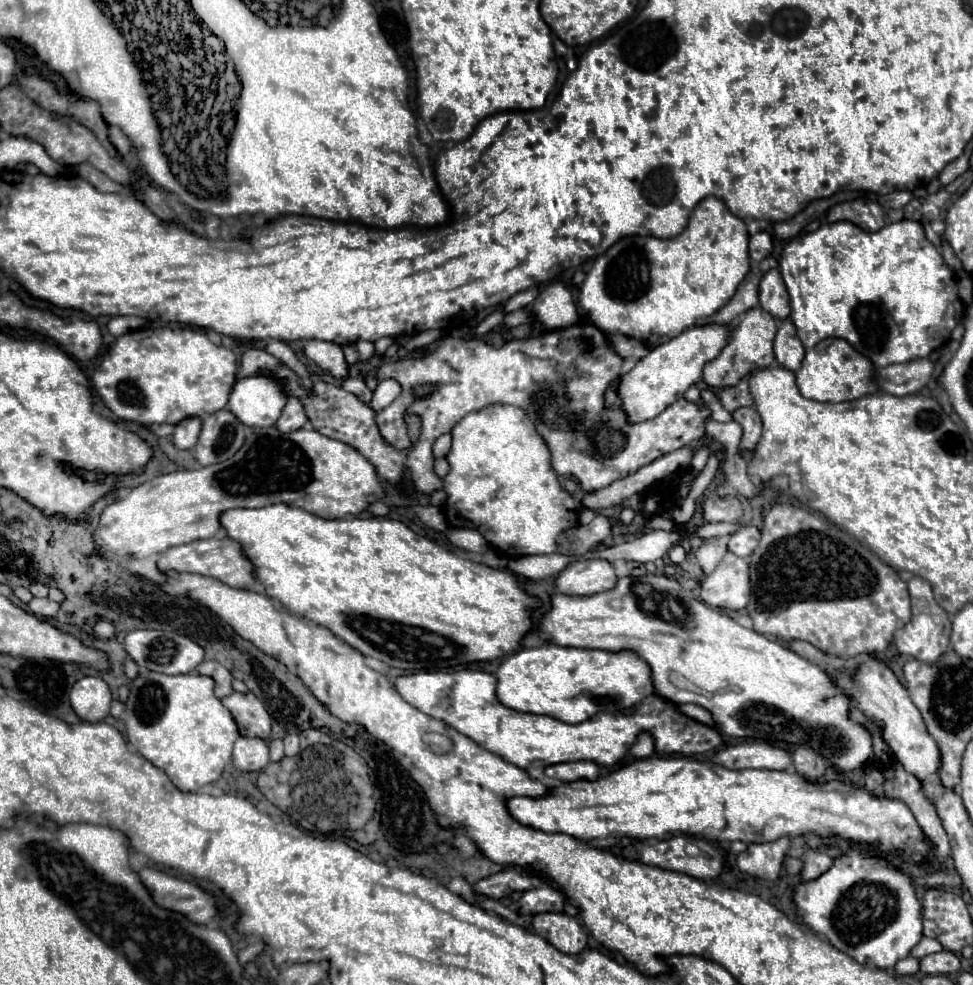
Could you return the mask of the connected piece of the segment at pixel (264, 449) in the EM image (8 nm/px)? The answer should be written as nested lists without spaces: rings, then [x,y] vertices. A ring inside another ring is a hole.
[[[275,426],[271,428],[253,428],[253,434],[245,440],[243,448],[229,458],[227,462],[219,462],[205,468],[195,470],[177,470],[165,476],[157,476],[151,482],[145,482],[131,492],[119,494],[119,498],[111,500],[99,514],[97,522],[97,538],[101,540],[101,556],[107,552],[115,556],[129,558],[147,558],[153,554],[161,554],[171,546],[189,544],[201,538],[213,538],[219,530],[219,518],[225,510],[231,508],[263,508],[271,504],[287,504],[311,512],[319,518],[335,520],[347,514],[361,514],[369,508],[369,504],[381,500],[385,496],[383,484],[377,478],[375,466],[371,466],[355,448],[327,438],[317,430],[295,430],[289,434],[279,432]]]

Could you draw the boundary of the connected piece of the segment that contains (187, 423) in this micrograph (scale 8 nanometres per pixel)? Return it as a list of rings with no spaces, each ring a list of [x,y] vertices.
[[[185,418],[175,426],[173,444],[181,450],[191,450],[199,438],[199,430],[201,430],[201,418]]]

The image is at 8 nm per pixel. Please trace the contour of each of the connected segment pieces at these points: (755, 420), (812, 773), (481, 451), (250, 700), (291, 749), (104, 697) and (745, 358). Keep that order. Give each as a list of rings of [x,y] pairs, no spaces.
[[[737,408],[731,416],[733,416],[733,420],[737,420],[743,426],[741,452],[753,450],[761,438],[761,430],[763,430],[763,424],[761,424],[757,410],[755,408]]]
[[[799,746],[793,752],[793,762],[795,762],[795,770],[805,776],[807,780],[819,780],[825,774],[825,758],[823,754],[811,750],[809,746]]]
[[[491,404],[491,406],[485,406],[477,412],[471,412],[467,414],[455,428],[453,428],[453,446],[449,450],[449,474],[445,476],[445,486],[443,490],[447,492],[447,508],[445,508],[445,514],[447,514],[447,520],[453,524],[453,526],[459,526],[459,528],[475,528],[479,530],[497,550],[503,550],[505,556],[509,558],[517,558],[517,554],[551,554],[557,550],[557,536],[567,530],[567,528],[573,528],[575,522],[577,522],[577,516],[575,516],[575,500],[569,496],[569,492],[565,492],[561,486],[559,486],[559,480],[557,480],[557,474],[551,470],[551,454],[545,446],[545,440],[537,434],[533,422],[527,418],[527,414],[517,408],[517,406],[505,406],[505,404]]]
[[[233,692],[221,700],[223,706],[233,714],[241,736],[263,738],[267,740],[271,734],[271,718],[265,706],[255,698],[255,694]]]
[[[287,734],[283,738],[283,742],[285,742],[285,756],[299,754],[299,736],[297,734]]]
[[[85,676],[73,684],[69,700],[80,720],[99,722],[109,714],[111,690],[99,676]]]
[[[751,308],[743,318],[739,320],[739,326],[733,328],[729,344],[721,350],[719,358],[711,360],[705,370],[703,370],[703,382],[713,386],[713,388],[723,388],[723,386],[735,386],[743,376],[767,368],[775,362],[773,354],[773,338],[777,334],[777,320],[767,314],[763,308]]]

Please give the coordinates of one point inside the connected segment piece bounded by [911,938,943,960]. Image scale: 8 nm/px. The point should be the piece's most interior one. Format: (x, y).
(927, 945)

